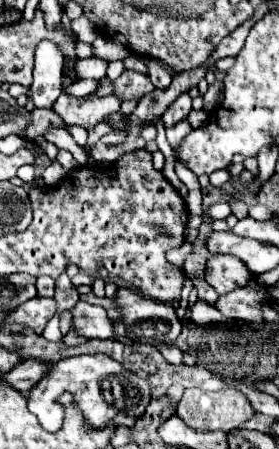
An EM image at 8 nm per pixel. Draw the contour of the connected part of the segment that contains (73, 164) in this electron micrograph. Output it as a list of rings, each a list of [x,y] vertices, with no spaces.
[[[59,150],[57,161],[63,166],[67,174],[70,173],[70,171],[74,171],[74,169],[80,169],[81,167],[81,165],[68,151]]]

